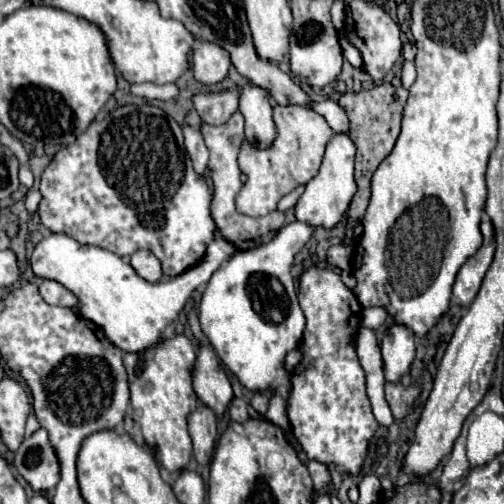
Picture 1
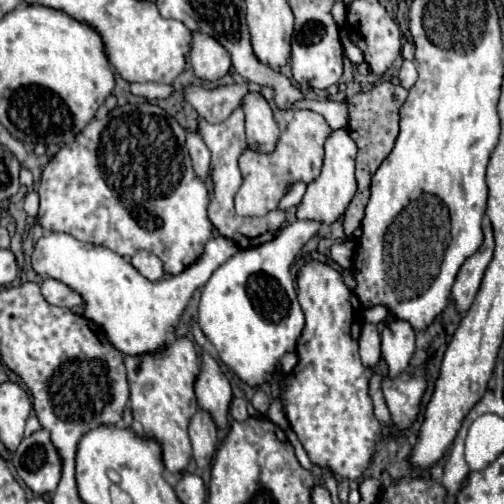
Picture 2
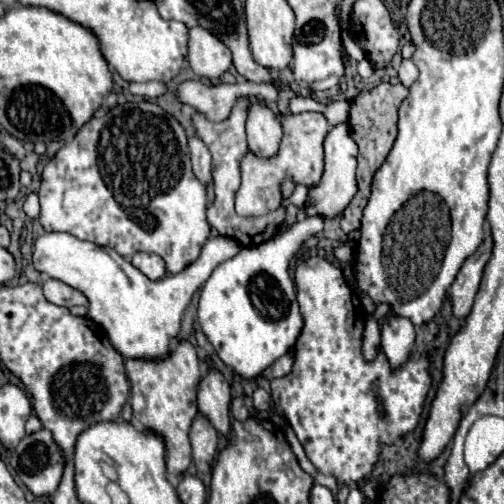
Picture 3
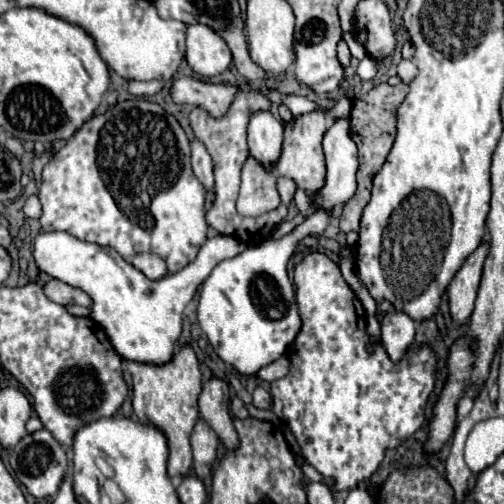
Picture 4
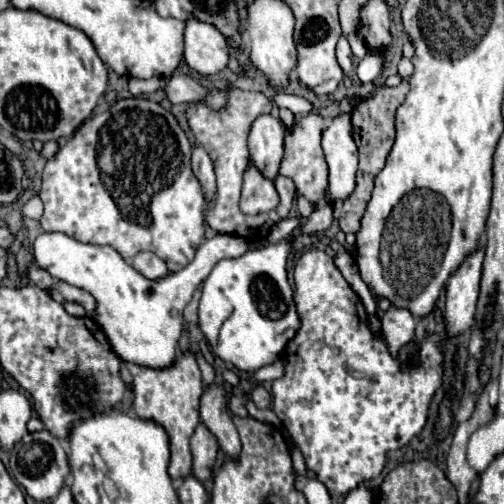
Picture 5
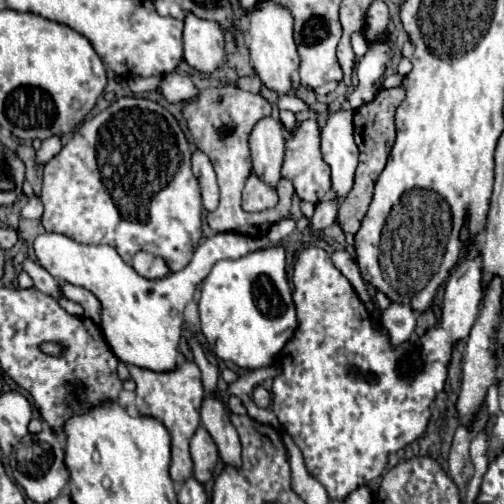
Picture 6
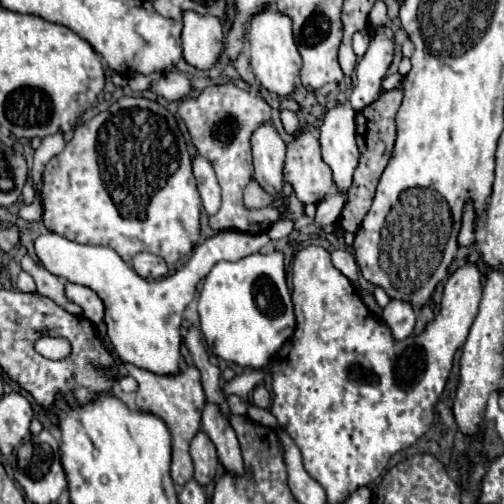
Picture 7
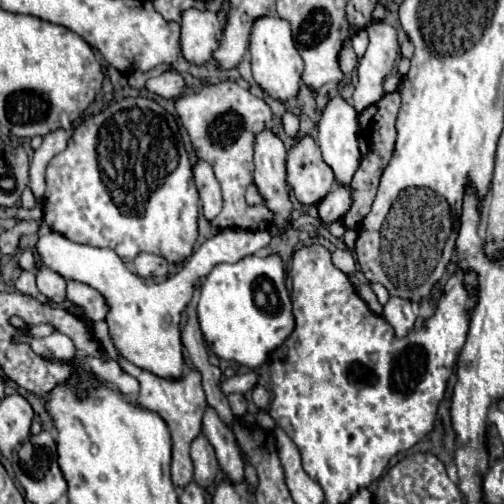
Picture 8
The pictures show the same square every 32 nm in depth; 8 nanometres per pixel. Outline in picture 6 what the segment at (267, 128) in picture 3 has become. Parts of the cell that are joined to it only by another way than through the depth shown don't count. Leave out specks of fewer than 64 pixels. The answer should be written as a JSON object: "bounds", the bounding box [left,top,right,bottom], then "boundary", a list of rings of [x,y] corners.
{"bounds":[250,118,284,186],"boundary":[[[260,118],[250,134],[250,152],[256,174],[276,186],[280,180],[280,166],[284,160],[284,134],[282,124],[274,118]]]}

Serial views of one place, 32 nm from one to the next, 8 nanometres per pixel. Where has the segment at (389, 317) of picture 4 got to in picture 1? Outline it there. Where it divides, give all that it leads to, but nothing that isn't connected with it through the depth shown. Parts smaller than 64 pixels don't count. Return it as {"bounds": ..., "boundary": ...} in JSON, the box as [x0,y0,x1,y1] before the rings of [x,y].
{"bounds":[382,326,414,382],"boundary":[[[390,326],[382,340],[382,360],[384,360],[384,376],[388,382],[402,382],[410,374],[410,366],[414,362],[414,334],[404,326]]]}

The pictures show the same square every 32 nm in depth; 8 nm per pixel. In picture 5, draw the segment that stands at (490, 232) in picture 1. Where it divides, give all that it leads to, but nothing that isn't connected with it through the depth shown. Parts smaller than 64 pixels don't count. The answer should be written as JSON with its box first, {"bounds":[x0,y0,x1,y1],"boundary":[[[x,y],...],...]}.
{"bounds":[446,248,484,334],"boundary":[[[484,248],[472,252],[446,286],[446,332],[460,334],[468,332],[474,324],[476,316],[476,300],[480,290],[480,274],[482,274]]]}

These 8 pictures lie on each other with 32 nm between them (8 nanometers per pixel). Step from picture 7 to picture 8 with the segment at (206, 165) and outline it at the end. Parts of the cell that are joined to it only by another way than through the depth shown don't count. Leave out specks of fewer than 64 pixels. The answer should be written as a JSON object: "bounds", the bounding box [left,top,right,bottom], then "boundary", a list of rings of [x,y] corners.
{"bounds":[194,160,222,220],"boundary":[[[198,160],[194,164],[194,180],[200,192],[200,200],[202,200],[202,212],[208,220],[212,220],[214,216],[218,216],[220,208],[222,208],[222,194],[220,194],[220,184],[214,176],[214,170],[208,162]]]}

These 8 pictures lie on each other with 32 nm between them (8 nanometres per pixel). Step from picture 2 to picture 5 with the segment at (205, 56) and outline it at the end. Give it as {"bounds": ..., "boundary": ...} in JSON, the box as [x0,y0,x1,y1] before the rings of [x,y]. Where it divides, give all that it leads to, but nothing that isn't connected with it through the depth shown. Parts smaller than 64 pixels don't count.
{"bounds":[184,20,230,76],"boundary":[[[188,20],[184,40],[186,40],[184,60],[194,72],[202,76],[212,76],[228,66],[230,60],[228,44],[224,36],[220,36],[220,32],[212,28],[212,24]]]}

